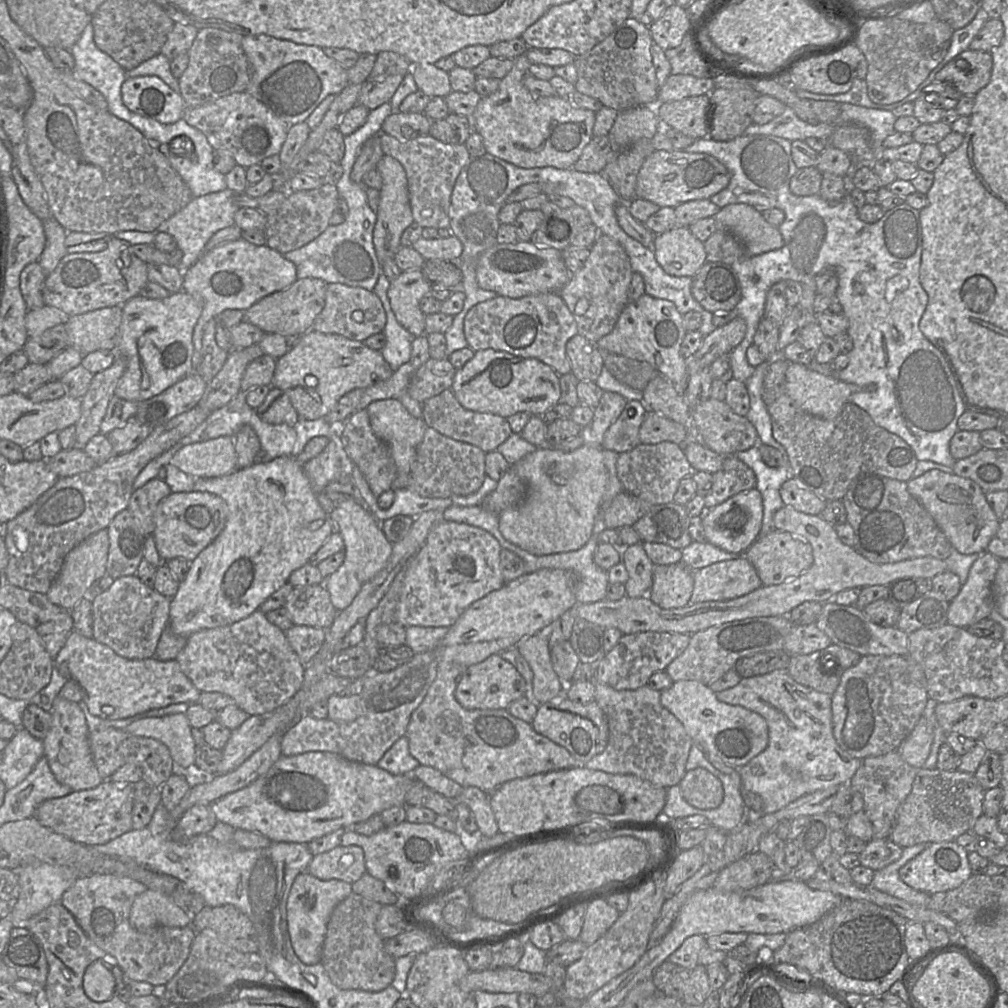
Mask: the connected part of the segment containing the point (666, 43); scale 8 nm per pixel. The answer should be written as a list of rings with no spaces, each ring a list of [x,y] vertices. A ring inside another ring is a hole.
[[[673,4],[666,7],[660,18],[648,23],[648,27],[653,42],[668,50],[679,46],[687,33],[691,34],[690,23],[685,8]]]

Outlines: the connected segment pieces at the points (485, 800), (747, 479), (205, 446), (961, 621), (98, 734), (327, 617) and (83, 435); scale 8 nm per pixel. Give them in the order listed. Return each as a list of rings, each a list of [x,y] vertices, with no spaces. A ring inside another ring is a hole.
[[[465,787],[455,798],[449,799],[465,804],[474,814],[478,831],[481,835],[493,837],[499,832],[495,815],[490,804],[490,794],[478,787]]]
[[[724,456],[722,468],[713,474],[712,489],[705,496],[705,508],[711,509],[735,494],[756,487],[753,470],[735,456]]]
[[[221,436],[180,448],[170,464],[193,478],[220,477],[237,467],[237,454],[232,436]]]
[[[987,551],[979,556],[969,571],[967,581],[949,604],[948,624],[968,628],[989,618],[995,609],[992,584],[999,565],[1000,559]]]
[[[109,727],[89,731],[89,744],[92,759],[102,781],[110,780],[121,766],[132,763],[141,768],[143,780],[156,788],[161,788],[172,773],[177,771],[168,748],[153,738],[134,736],[123,729]]]
[[[324,584],[294,587],[284,606],[293,625],[306,625],[327,629],[338,611],[333,606]]]
[[[115,354],[115,359],[109,368],[94,374],[88,391],[81,399],[81,416],[75,424],[76,442],[74,448],[84,450],[88,441],[100,433],[100,425],[109,401],[114,396],[126,366],[126,358]]]

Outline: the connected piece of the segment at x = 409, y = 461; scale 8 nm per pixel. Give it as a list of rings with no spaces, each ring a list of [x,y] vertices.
[[[399,399],[374,401],[368,405],[366,411],[374,434],[388,445],[396,465],[397,473],[391,489],[406,488],[410,483],[411,466],[416,458],[416,448],[423,439],[427,425],[422,418],[412,416]]]

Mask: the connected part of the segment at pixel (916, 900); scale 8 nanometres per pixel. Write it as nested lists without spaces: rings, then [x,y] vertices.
[[[916,844],[903,848],[903,853],[898,860],[874,871],[870,886],[912,905],[927,906],[927,896],[933,893],[921,892],[905,884],[899,877],[899,870],[926,849],[928,845]]]

